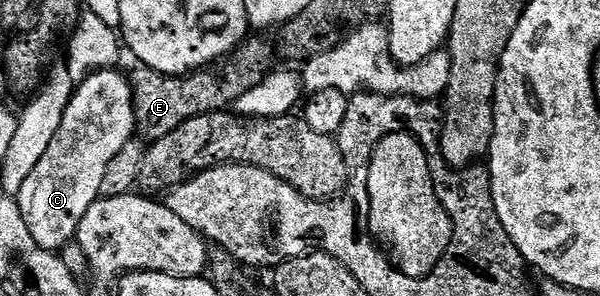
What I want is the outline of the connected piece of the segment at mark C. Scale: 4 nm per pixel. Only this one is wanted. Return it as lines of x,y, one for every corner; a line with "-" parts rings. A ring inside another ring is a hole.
115,68
98,69
76,85
52,144
41,156
29,178
21,185
17,197
19,211
30,235
41,248
59,252
74,239
81,224
81,216
85,216
87,209
99,198
101,179
105,177
107,166
113,161
113,156
117,156
117,152
121,152
121,148
132,141
136,133
131,83
126,73
118,74
117,71

